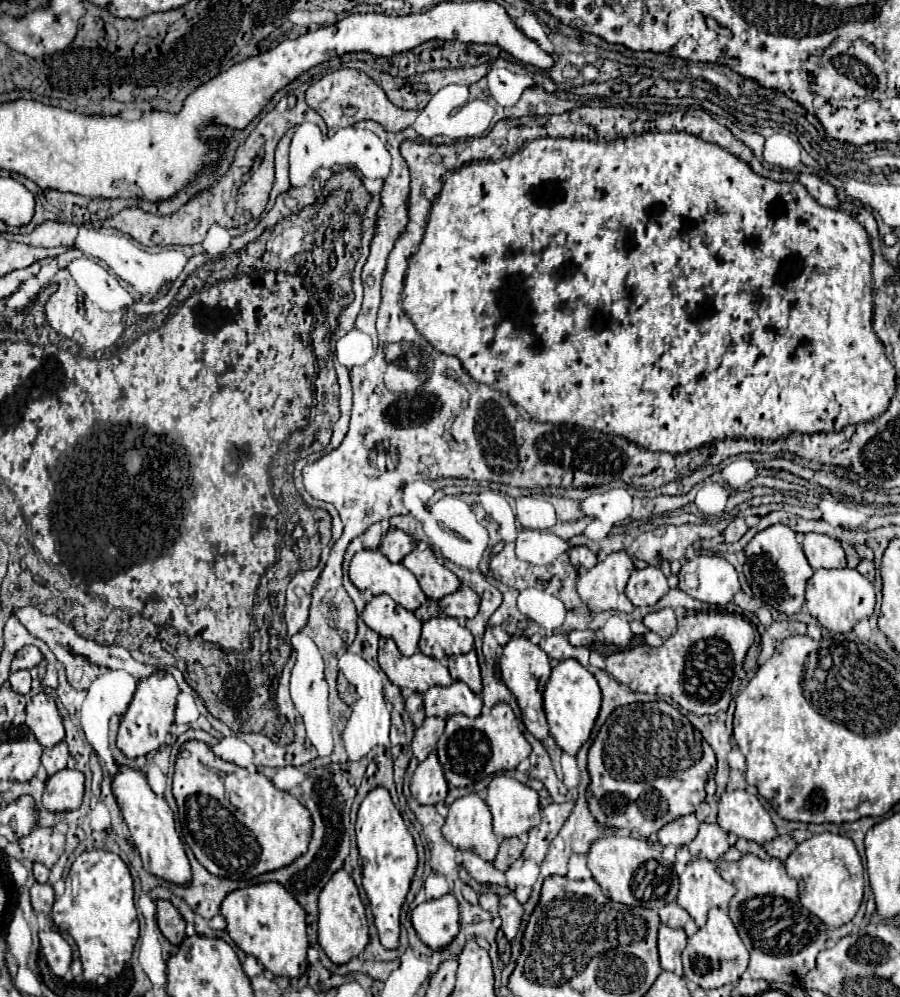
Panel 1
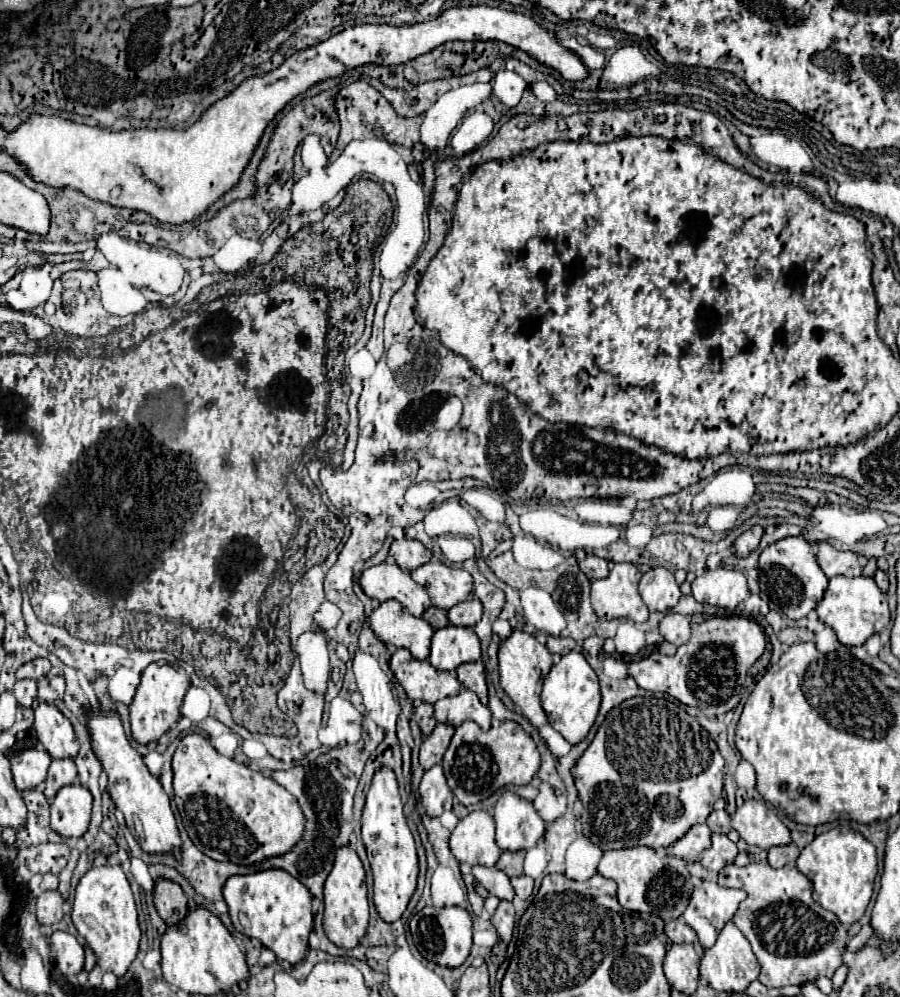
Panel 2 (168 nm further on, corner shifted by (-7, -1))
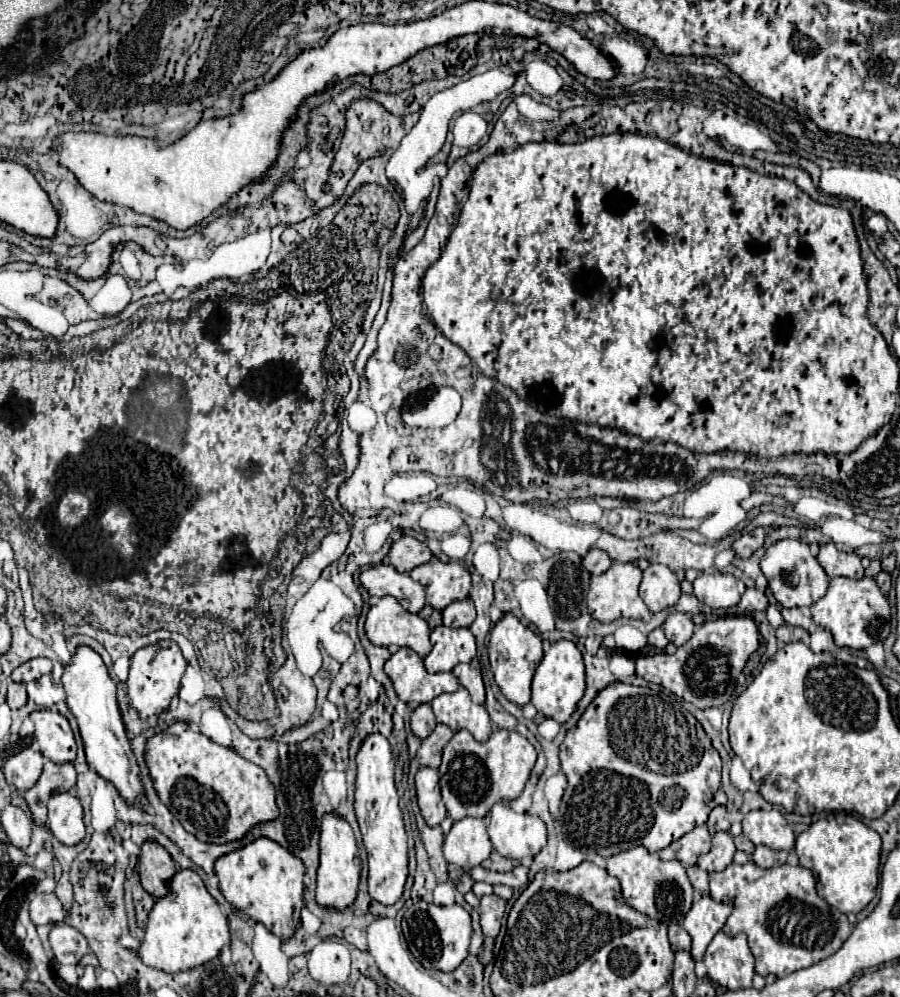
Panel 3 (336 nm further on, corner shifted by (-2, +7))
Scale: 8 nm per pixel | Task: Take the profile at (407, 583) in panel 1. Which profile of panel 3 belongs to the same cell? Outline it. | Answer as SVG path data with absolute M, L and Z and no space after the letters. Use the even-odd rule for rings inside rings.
M376 564L360 574L362 586L368 590L370 596L382 598L382 596L394 596L408 612L420 612L424 606L424 586L420 582L414 582L406 572L398 572L390 564Z

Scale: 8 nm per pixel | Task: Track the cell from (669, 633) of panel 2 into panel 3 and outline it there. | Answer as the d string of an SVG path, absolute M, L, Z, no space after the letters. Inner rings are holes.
M672 612L668 614L662 630L670 642L674 642L676 646L682 646L690 640L690 634L694 634L694 622L688 614Z

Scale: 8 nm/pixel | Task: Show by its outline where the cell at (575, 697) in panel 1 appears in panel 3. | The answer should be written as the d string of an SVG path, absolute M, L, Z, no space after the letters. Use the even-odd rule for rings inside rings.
M558 640L544 654L540 666L536 668L536 674L532 678L532 704L546 718L564 724L574 714L580 698L584 696L584 690L586 690L586 672L580 650L570 640Z

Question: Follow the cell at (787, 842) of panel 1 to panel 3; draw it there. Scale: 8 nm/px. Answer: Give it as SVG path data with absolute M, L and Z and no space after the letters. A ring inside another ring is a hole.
M756 846L756 852L754 852L754 862L762 868L780 866L786 862L786 858L788 858L788 850L772 850L766 846Z

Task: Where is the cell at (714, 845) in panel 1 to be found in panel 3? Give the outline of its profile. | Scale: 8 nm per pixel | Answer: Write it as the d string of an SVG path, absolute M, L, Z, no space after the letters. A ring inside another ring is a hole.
M716 832L712 836L712 848L708 854L702 854L698 858L698 866L706 872L714 872L714 870L724 870L734 856L736 848L734 848L734 840L728 832Z

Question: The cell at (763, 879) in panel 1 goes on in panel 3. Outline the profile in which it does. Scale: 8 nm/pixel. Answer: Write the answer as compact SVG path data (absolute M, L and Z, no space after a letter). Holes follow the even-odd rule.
M752 860L744 866L728 864L722 872L710 872L710 896L714 900L732 902L734 910L724 924L726 934L744 932L748 946L756 958L760 976L788 976L796 970L814 966L832 954L852 934L846 914L838 912L816 894L816 880L804 866L772 866L760 868Z

